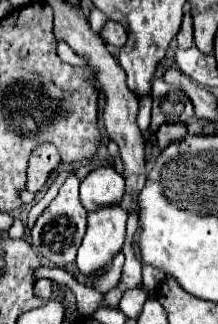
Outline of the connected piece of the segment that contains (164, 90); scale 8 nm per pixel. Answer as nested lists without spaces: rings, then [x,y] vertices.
[[[163,79],[153,81],[151,99],[153,99],[153,113],[151,113],[153,131],[161,123],[167,123],[169,117],[171,123],[185,123],[189,117],[193,117],[191,99],[183,91],[179,91],[179,87],[173,87]]]

